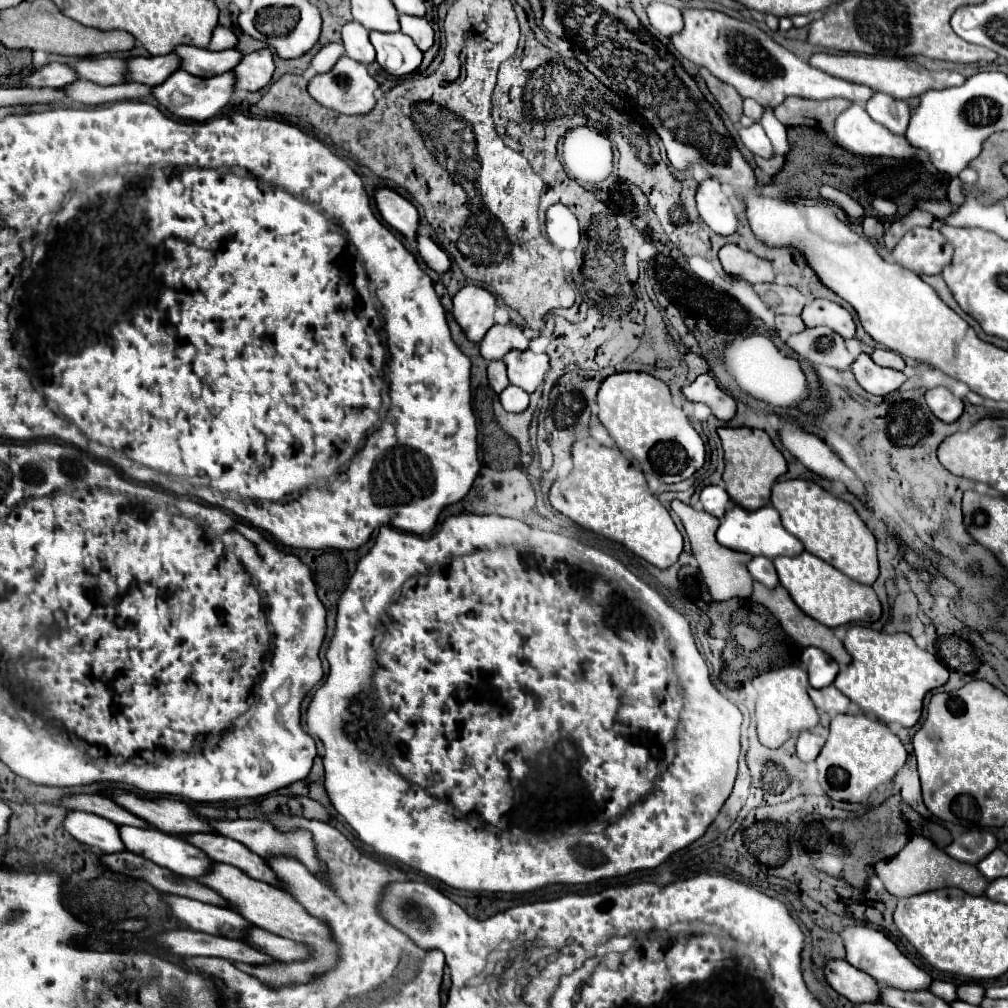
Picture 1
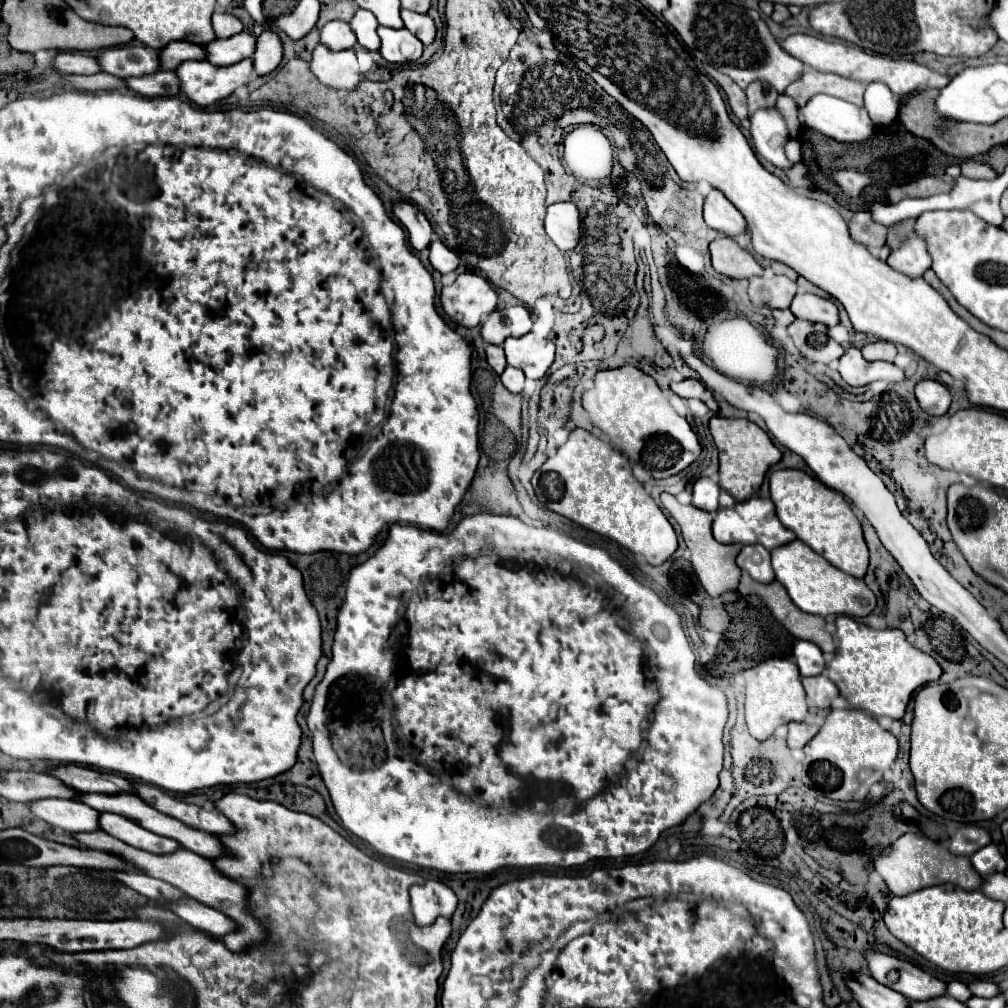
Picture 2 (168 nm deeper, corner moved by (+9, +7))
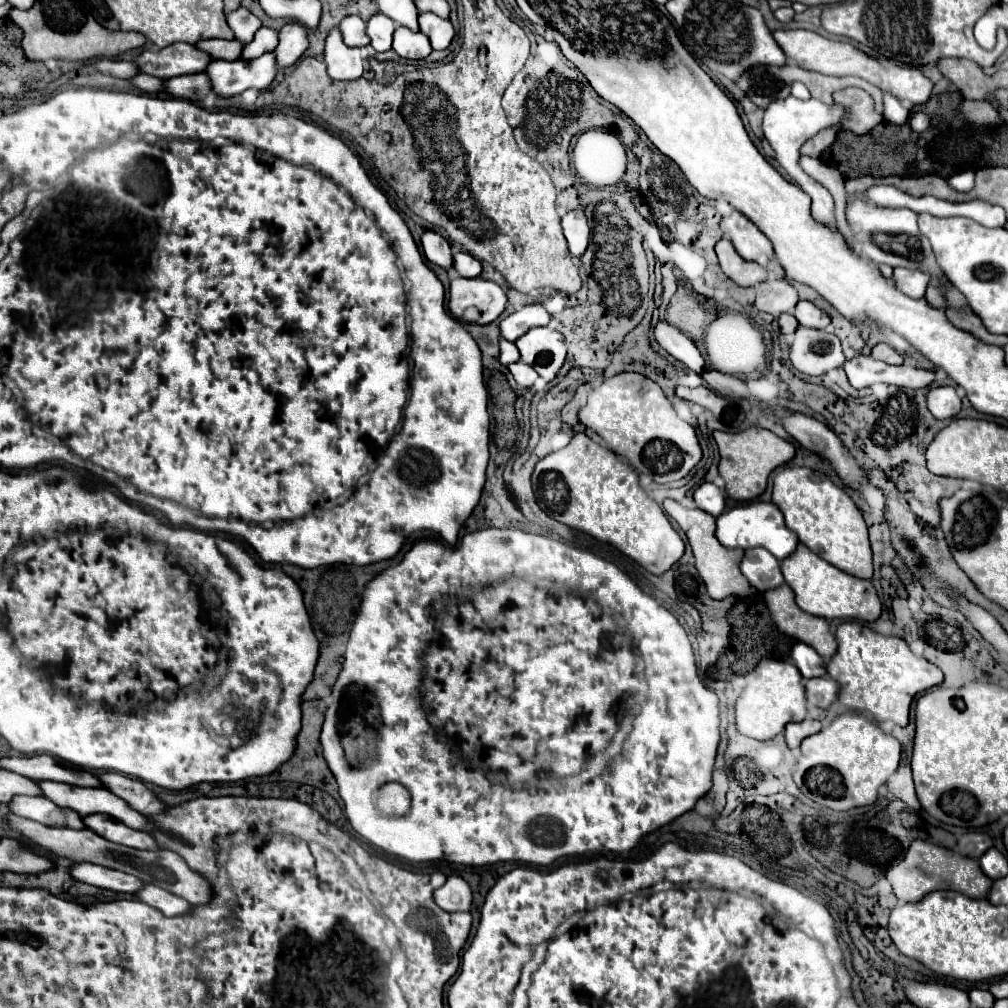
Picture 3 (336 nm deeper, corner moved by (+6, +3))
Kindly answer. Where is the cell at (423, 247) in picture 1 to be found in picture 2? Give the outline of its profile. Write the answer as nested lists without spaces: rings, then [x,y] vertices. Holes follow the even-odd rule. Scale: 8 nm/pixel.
[[[435,237],[429,243],[429,261],[431,261],[433,269],[437,269],[439,273],[451,273],[459,265],[459,255],[455,255],[455,251],[447,249],[441,243],[441,239]]]

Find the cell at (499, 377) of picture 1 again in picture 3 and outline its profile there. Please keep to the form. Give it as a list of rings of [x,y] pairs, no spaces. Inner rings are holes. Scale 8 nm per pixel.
[[[500,339],[500,363],[502,365],[510,365],[510,363],[514,363],[518,359],[520,359],[520,355],[518,355],[516,343],[506,341],[506,339]]]

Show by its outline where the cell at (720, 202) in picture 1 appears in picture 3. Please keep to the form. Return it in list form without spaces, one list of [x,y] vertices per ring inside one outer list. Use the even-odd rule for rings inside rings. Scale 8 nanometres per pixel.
[[[734,211],[730,217],[724,217],[720,229],[746,261],[756,261],[760,265],[776,261],[770,239],[742,213]]]

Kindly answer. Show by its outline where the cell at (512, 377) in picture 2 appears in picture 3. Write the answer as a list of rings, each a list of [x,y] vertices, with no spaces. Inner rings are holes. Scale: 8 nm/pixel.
[[[522,361],[510,363],[508,369],[510,369],[510,373],[514,375],[514,379],[516,379],[516,383],[518,383],[520,387],[532,387],[532,383],[534,383],[536,377],[538,377],[538,373],[536,373],[528,363],[522,363]]]

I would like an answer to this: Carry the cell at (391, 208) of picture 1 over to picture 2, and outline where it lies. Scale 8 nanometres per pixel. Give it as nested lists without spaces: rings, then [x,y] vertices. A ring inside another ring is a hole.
[[[393,201],[391,211],[397,217],[397,221],[407,229],[411,247],[417,251],[425,249],[433,235],[433,229],[431,229],[427,217],[413,203],[407,203],[407,201]]]

